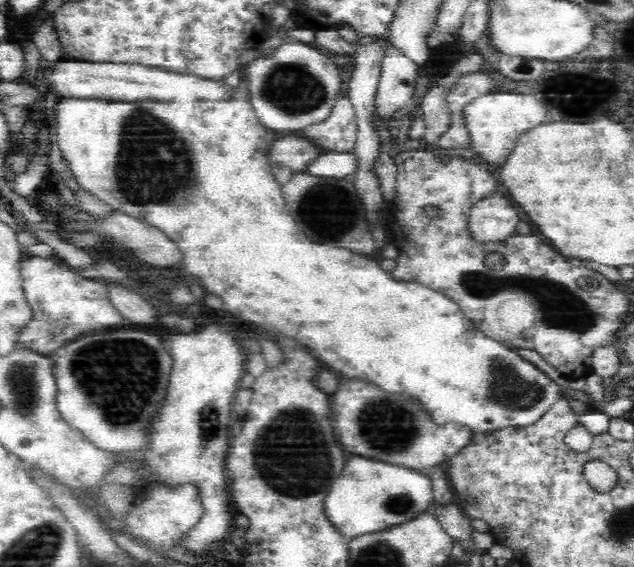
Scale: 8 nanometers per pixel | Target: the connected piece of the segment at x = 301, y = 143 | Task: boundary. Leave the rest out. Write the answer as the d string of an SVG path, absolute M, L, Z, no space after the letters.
M285 135L283 139L273 145L271 151L271 165L281 165L290 168L292 171L305 172L307 163L315 161L325 150L301 135Z

